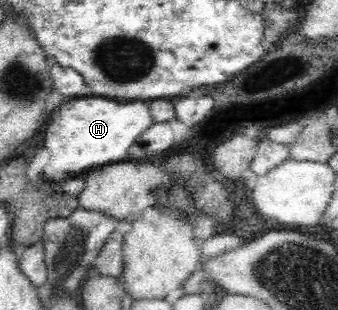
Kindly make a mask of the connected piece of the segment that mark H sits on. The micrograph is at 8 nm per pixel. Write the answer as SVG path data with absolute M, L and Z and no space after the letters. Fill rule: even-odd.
M82 97L63 101L50 113L43 147L49 153L43 181L58 185L64 178L84 177L88 171L122 163L128 148L153 124L147 102L118 102L100 97Z

